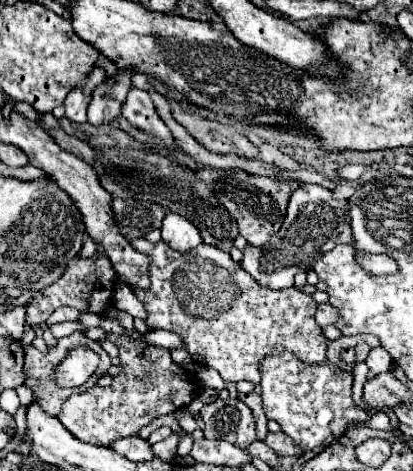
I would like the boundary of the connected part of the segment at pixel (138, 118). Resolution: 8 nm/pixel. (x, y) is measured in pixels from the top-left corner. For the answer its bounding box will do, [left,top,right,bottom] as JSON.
[122,87,174,145]

